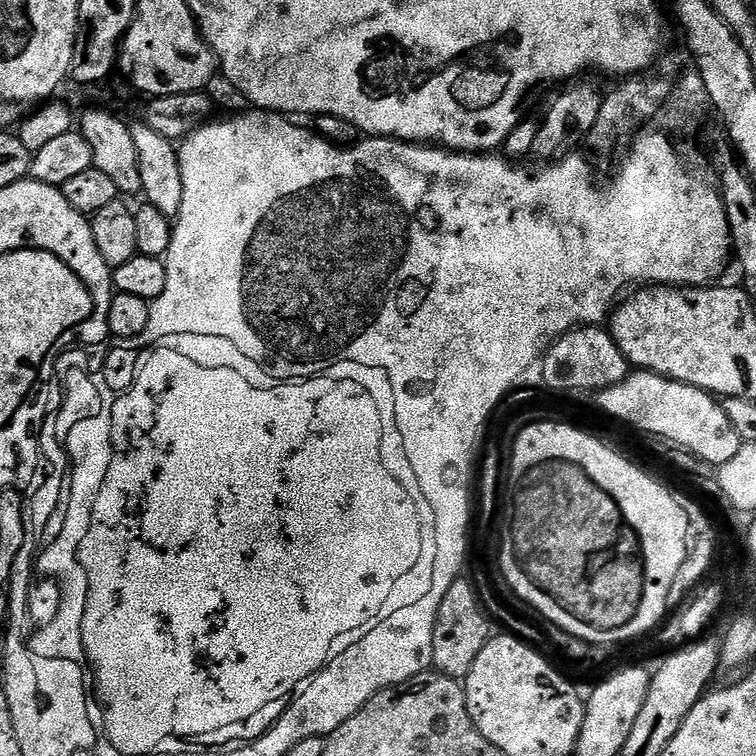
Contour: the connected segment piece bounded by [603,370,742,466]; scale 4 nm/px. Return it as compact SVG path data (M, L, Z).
M636 370L632 373L634 380L603 397L604 407L619 417L624 416L627 421L640 424L640 430L651 428L652 431L663 432L675 437L675 440L683 441L684 450L713 466L730 461L738 452L742 443L738 430L734 430L730 418L726 418L723 403L711 392L653 372Z

